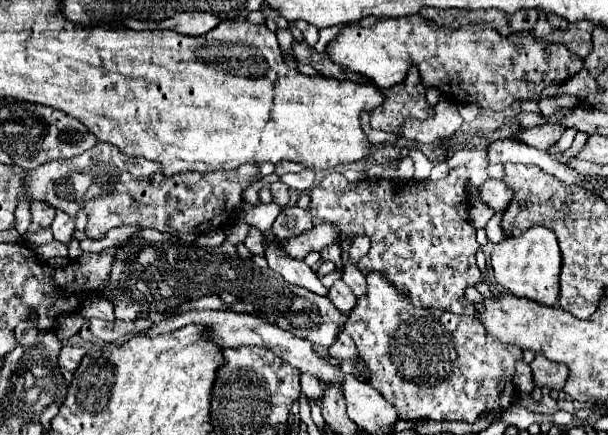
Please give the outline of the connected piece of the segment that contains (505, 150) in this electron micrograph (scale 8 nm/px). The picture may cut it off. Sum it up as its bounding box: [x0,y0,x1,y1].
[486,138,582,186]

